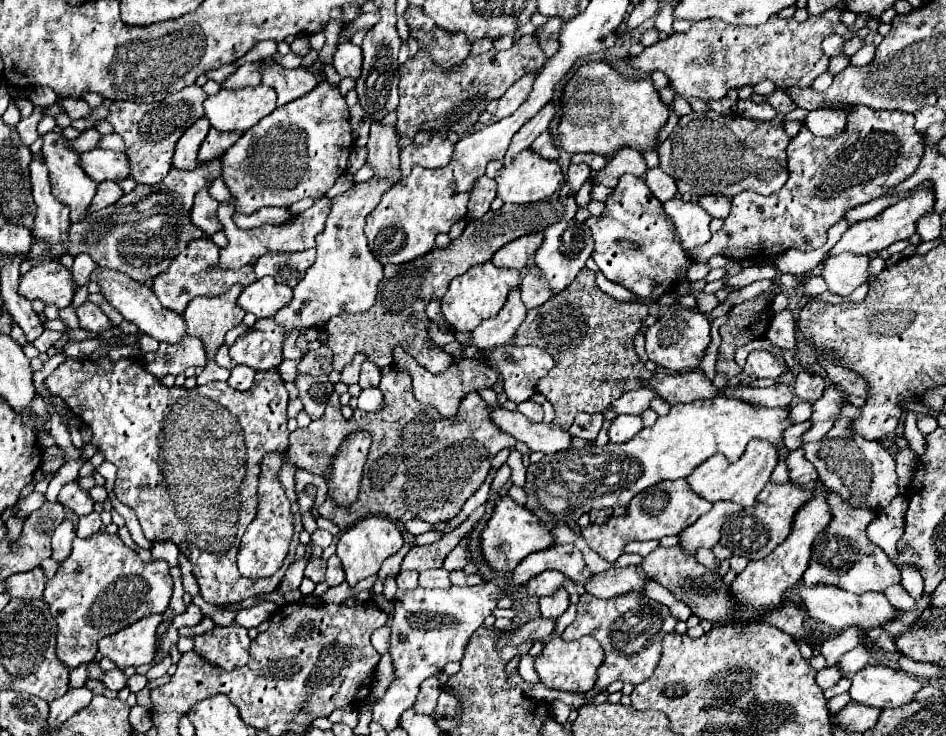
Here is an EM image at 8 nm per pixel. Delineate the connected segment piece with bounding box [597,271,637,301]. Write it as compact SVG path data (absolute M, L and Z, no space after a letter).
M597 271L597 285L601 287L601 291L607 291L607 293L609 293L611 297L615 297L615 299L627 299L627 301L631 299L631 301L637 301L637 297L631 295L625 287L615 285L615 283L609 283L601 271Z

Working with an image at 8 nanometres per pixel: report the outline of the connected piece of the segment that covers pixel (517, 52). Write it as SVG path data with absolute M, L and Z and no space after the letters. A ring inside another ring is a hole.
M523 35L519 37L511 49L507 51L497 51L491 49L487 53L481 53L477 57L469 55L467 61L463 63L463 69L455 69L455 73L451 71L443 71L439 69L439 65L431 65L431 57L427 57L427 53L419 51L413 59L409 59L405 65L399 67L399 109L397 109L397 133L401 137L413 137L417 131L433 131L433 133L447 133L447 131L455 131L459 135L465 135L479 119L479 113L485 111L487 103L493 99L499 99L515 81L519 81L523 75L539 71L545 65L547 55L543 53L543 49L539 47L539 43L531 37L531 35Z

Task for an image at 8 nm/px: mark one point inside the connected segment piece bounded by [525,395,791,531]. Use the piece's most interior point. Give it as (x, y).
(561, 486)

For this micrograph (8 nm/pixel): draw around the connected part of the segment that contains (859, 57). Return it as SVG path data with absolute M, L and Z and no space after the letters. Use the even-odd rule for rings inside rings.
M866 44L854 55L851 56L851 65L863 66L869 64L875 55L876 47L873 44Z

